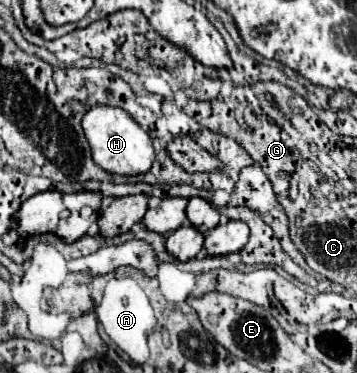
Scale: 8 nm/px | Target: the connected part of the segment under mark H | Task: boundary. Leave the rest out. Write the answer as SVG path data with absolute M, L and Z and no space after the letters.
M94 106L82 120L84 134L92 148L92 160L110 174L136 176L146 174L154 162L154 148L150 136L122 110L112 106Z

